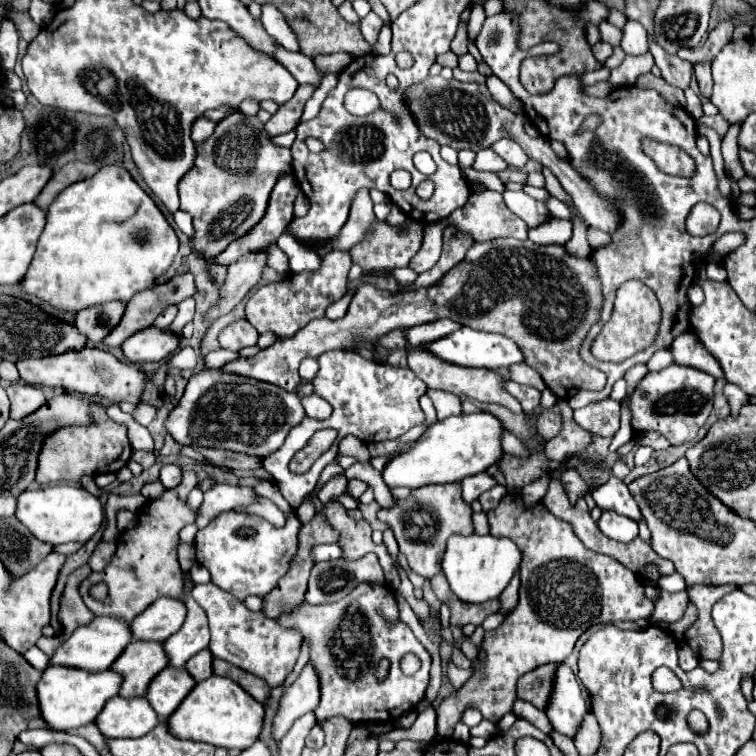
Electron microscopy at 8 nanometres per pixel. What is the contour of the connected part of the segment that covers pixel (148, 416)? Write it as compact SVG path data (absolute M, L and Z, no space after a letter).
M140 403L138 411L134 411L132 415L134 415L134 419L136 419L140 425L144 425L144 427L146 427L146 425L156 417L156 413L158 413L158 407L148 405L148 403Z

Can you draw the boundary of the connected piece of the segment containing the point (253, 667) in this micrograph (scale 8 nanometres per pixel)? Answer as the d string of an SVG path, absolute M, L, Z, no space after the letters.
M214 583L194 585L192 597L206 611L210 623L210 651L218 659L224 659L264 679L270 689L280 687L298 661L300 645L302 645L300 633L294 629L288 631L286 627L280 627L276 619L268 619L262 611L258 613L248 611L244 603L234 599L230 593L220 591L220 587L216 587Z

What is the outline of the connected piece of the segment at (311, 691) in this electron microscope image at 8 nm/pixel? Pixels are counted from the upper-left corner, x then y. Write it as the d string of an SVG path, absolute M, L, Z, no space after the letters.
M306 665L296 683L290 689L286 689L278 703L278 711L272 719L274 741L280 741L300 715L314 711L318 707L318 701L320 701L318 677L312 665Z

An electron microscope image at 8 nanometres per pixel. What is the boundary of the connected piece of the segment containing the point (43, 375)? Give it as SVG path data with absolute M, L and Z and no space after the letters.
M84 347L82 351L70 351L42 359L22 359L16 363L16 367L20 371L22 381L30 385L64 387L84 395L100 395L108 403L118 403L118 401L138 403L144 387L144 375L134 365L124 365L116 361L110 353L104 353L100 349L88 349L88 347Z

